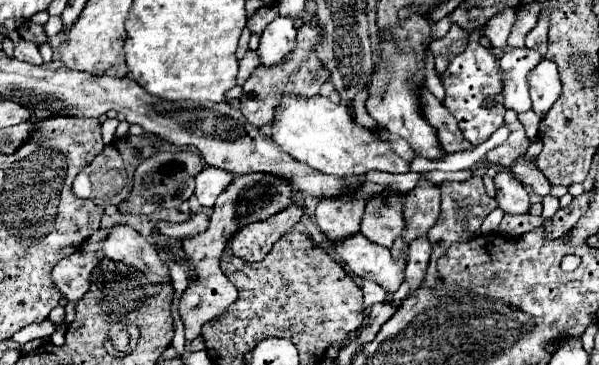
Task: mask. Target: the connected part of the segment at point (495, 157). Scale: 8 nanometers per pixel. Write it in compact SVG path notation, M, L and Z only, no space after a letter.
M506 111L506 127L510 129L508 139L486 153L488 161L494 163L500 169L510 169L512 163L526 153L528 149L528 137L524 133L524 127L518 121L518 115L514 111Z

